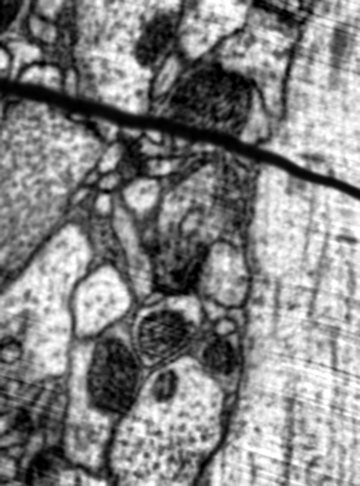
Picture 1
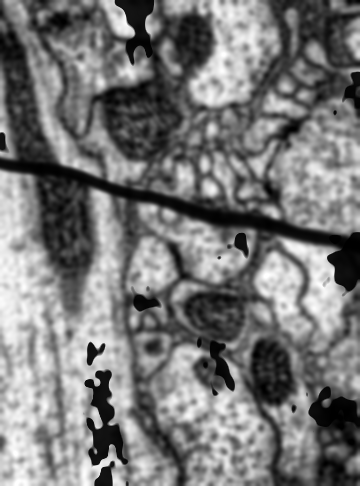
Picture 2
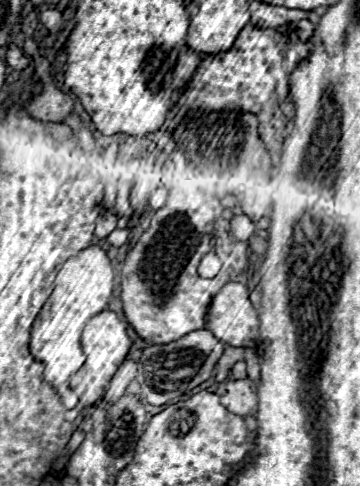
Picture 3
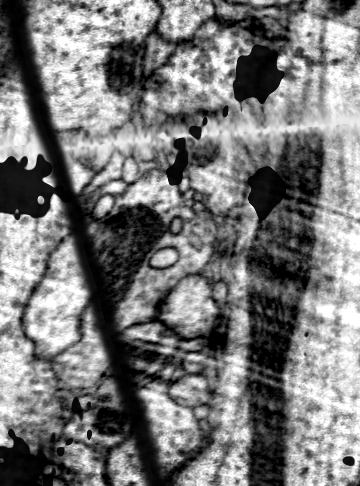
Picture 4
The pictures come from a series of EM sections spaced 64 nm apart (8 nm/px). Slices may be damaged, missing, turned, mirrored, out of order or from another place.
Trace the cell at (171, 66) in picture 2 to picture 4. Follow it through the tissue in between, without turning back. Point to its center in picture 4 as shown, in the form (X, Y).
(157, 54)

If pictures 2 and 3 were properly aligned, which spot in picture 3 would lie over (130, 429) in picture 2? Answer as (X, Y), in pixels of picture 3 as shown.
(262, 466)

